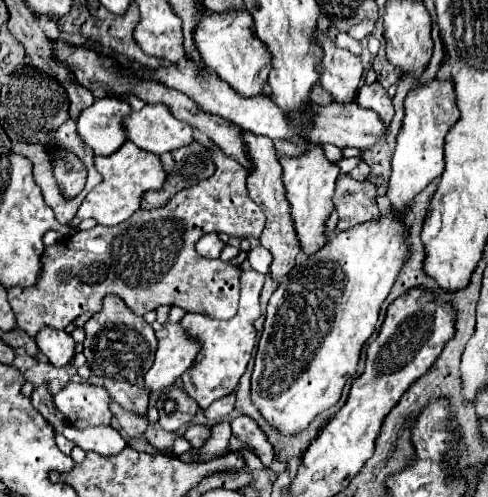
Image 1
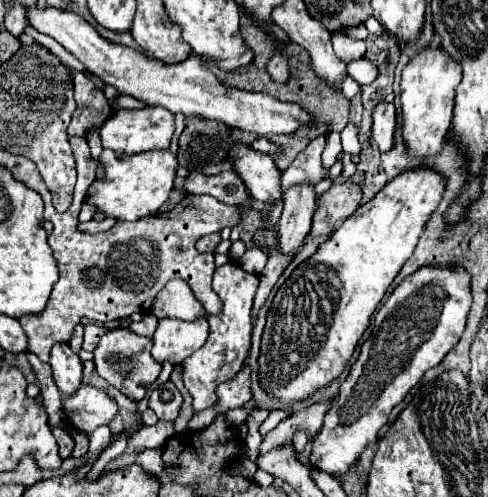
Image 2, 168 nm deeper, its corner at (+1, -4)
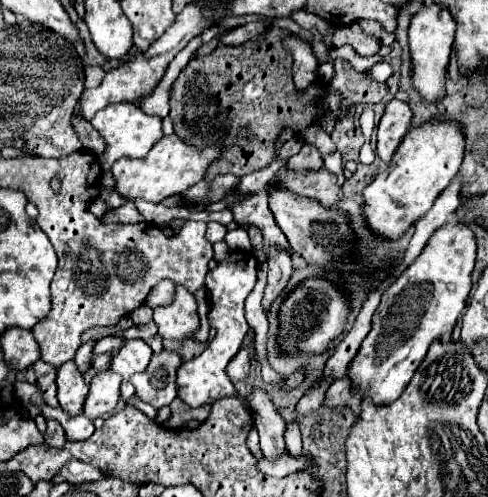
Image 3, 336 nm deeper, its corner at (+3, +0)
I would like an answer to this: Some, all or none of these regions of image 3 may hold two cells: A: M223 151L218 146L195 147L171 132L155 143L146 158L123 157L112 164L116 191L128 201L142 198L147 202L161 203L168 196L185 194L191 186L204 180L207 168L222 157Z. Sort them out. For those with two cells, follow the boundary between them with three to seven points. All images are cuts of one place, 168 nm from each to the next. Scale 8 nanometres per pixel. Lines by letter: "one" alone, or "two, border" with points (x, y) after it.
A: one

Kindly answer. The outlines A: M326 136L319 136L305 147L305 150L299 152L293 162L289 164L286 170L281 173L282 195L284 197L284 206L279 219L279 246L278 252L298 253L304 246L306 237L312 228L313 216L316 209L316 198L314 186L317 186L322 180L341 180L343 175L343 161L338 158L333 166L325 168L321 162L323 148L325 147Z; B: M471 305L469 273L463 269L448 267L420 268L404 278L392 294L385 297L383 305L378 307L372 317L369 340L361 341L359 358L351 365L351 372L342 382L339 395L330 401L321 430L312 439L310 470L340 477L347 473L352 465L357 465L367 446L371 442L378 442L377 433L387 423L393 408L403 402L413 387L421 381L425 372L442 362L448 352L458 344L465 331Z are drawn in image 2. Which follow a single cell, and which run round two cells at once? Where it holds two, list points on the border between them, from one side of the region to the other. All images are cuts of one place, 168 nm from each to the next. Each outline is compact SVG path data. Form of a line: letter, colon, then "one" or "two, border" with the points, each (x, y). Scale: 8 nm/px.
A: two, border (312, 187), (305, 183), (296, 184), (291, 186), (283, 196)
B: one

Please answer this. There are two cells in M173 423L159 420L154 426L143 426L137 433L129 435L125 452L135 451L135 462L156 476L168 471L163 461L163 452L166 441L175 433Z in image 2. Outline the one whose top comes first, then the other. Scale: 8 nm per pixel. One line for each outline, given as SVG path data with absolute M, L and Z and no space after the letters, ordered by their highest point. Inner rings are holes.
M159 420L154 426L143 426L137 433L130 434L126 453L141 452L144 448L157 448L175 433L174 422Z
M165 443L157 446L157 448L144 448L137 453L135 462L141 464L144 470L159 476L161 472L169 470L163 461L163 452L165 452Z

